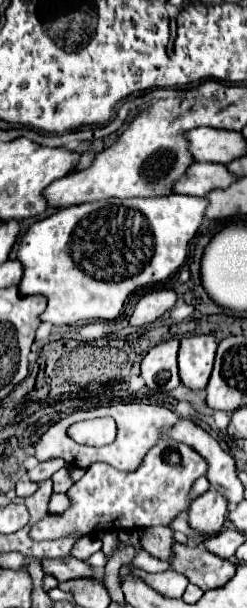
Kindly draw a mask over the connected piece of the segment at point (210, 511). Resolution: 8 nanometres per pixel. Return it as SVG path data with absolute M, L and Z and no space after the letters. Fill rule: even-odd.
M213 489L205 491L197 499L193 499L193 503L189 507L191 529L195 529L197 533L203 533L203 535L219 533L221 525L225 521L227 507L229 507L229 503L225 501L225 497L221 497L221 493L213 491Z

